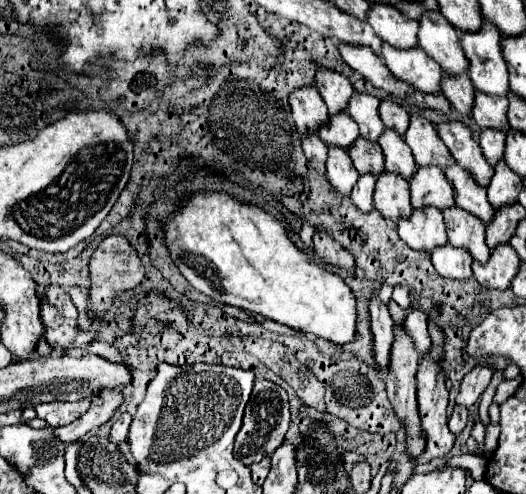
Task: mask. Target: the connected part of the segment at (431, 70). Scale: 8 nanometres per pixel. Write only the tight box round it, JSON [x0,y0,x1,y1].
[382,42,442,94]

